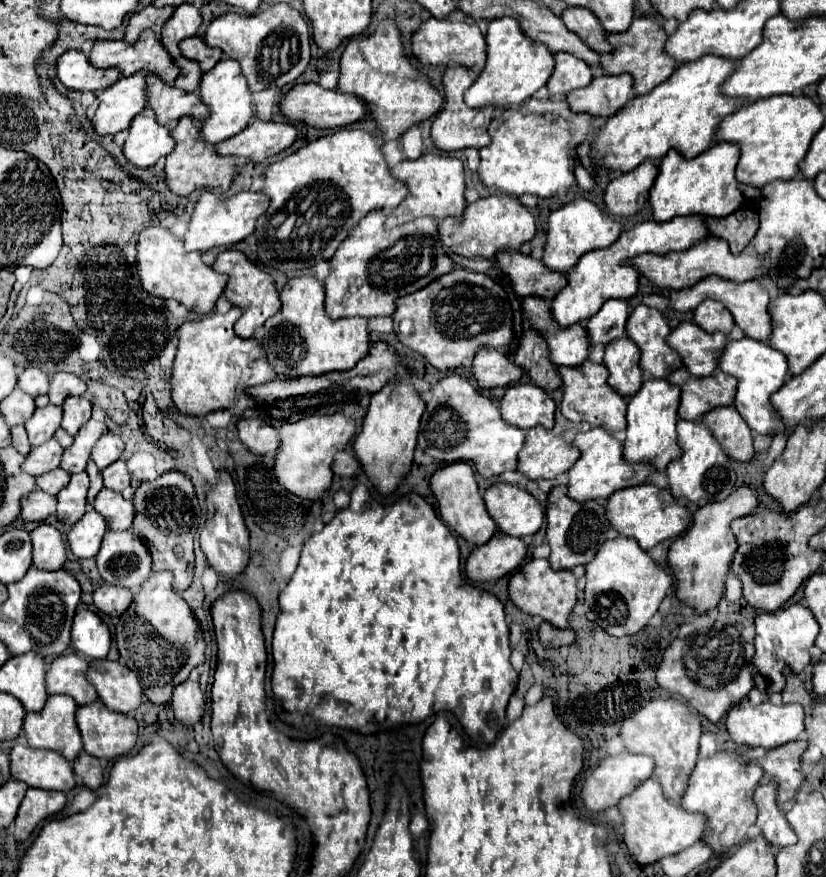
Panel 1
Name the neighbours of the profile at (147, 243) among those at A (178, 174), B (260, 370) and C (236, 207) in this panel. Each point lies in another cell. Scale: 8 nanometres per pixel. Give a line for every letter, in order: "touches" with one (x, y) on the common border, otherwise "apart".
A: apart
B: touches (206, 314)
C: touches (189, 250)

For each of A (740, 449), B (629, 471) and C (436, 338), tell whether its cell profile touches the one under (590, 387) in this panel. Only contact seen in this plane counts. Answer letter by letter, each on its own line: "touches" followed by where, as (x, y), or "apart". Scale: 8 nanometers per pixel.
A: apart
B: touches (602, 427)
C: apart

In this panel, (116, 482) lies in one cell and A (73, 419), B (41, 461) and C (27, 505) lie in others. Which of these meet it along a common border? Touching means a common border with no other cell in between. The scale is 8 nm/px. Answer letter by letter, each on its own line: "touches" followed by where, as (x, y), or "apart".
A: apart
B: apart
C: apart

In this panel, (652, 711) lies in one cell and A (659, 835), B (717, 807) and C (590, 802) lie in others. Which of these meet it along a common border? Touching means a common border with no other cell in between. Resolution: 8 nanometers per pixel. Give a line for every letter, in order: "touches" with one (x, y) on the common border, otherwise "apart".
A: touches (663, 791)
B: touches (688, 781)
C: touches (648, 755)

